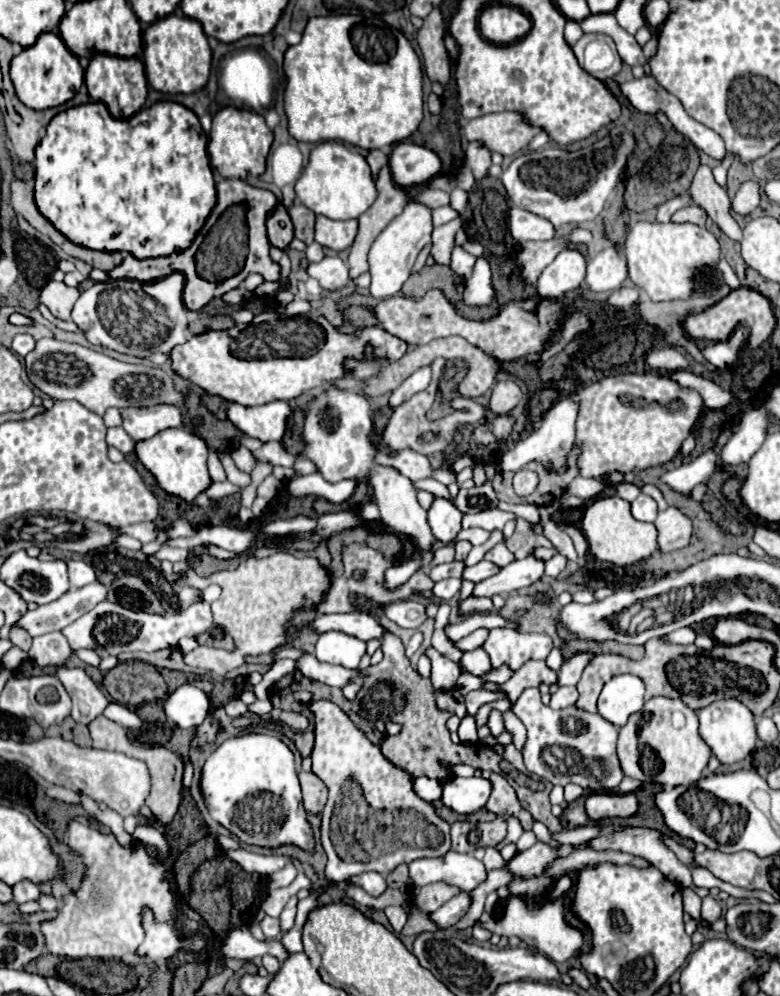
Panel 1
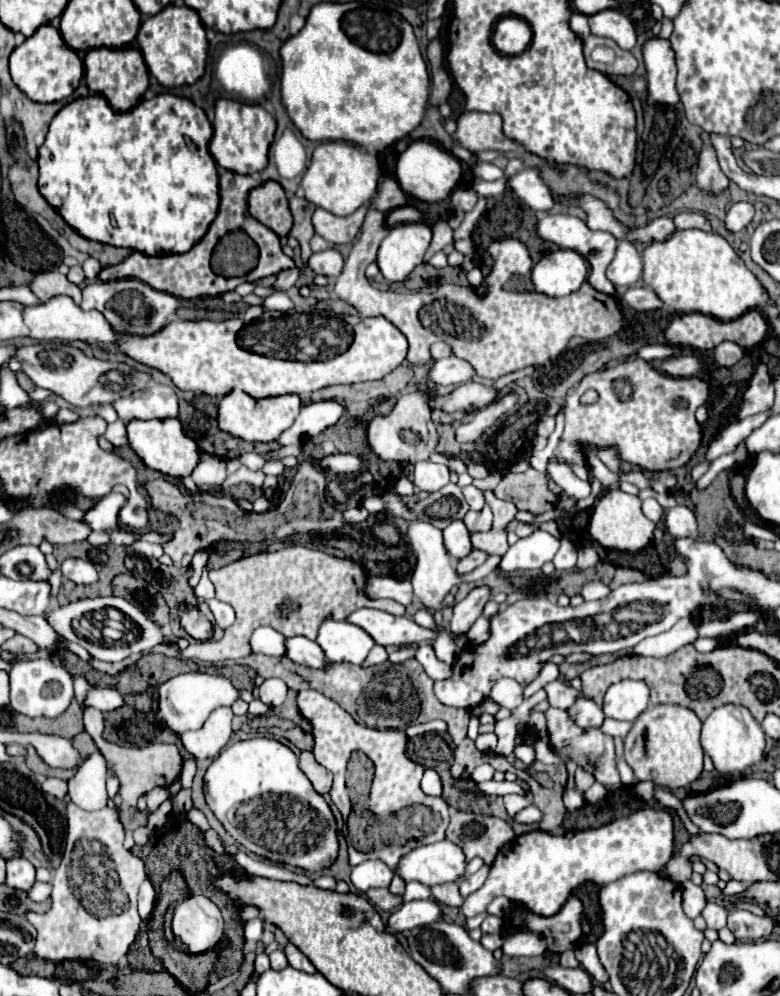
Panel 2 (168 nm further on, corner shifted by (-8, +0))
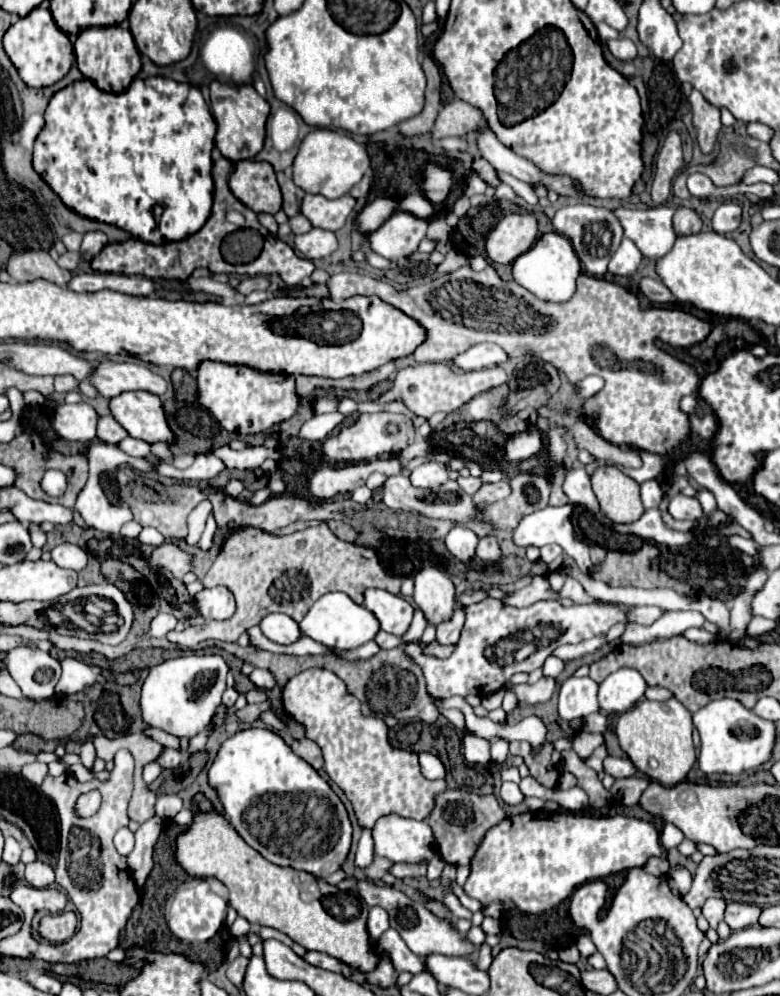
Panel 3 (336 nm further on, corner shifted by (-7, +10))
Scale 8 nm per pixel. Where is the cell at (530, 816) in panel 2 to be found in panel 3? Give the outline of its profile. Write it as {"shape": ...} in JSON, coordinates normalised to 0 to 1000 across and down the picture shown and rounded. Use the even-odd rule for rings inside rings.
{"shape":[[[645,786],[642,788],[642,802],[650,806],[650,808],[665,808],[671,804],[671,796],[665,794],[665,788],[663,786]]]}

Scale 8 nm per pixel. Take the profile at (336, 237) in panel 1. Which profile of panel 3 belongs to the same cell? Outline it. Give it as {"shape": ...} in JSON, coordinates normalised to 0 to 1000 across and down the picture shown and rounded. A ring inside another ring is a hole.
{"shape":[[[394,194],[386,204],[386,214],[399,222],[401,228],[432,232],[442,226],[453,208],[455,208],[455,200],[450,196],[440,196],[432,200],[417,200],[414,196]]]}

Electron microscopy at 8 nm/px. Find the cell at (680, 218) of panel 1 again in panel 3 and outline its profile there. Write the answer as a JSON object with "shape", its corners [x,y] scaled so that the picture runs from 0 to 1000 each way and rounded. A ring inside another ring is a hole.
{"shape":[[[873,208],[863,216],[863,232],[871,238],[873,236],[891,236],[891,234],[896,234],[899,226],[901,224],[899,224],[896,216],[888,210],[883,210],[883,208]]]}

